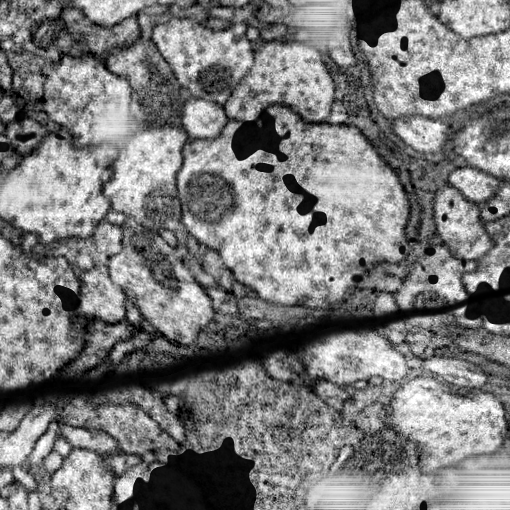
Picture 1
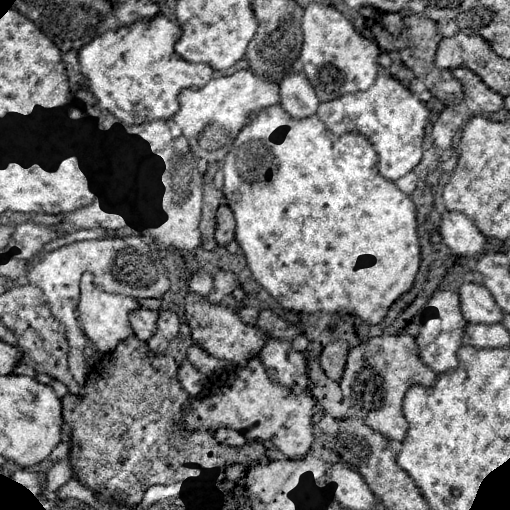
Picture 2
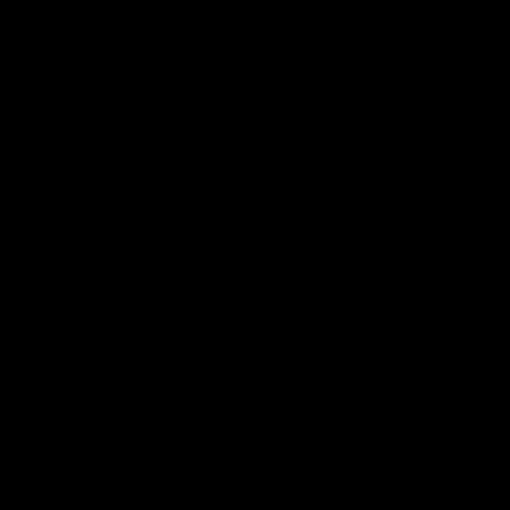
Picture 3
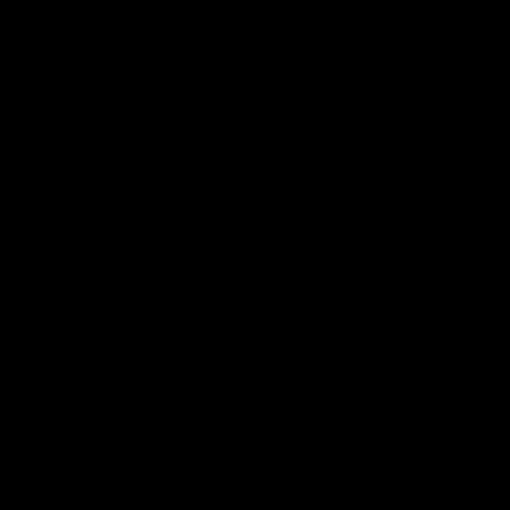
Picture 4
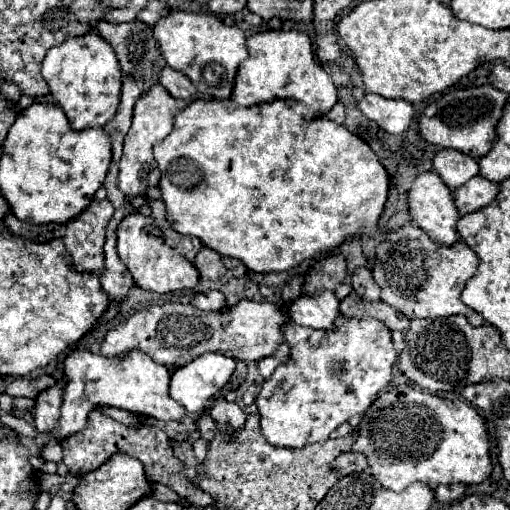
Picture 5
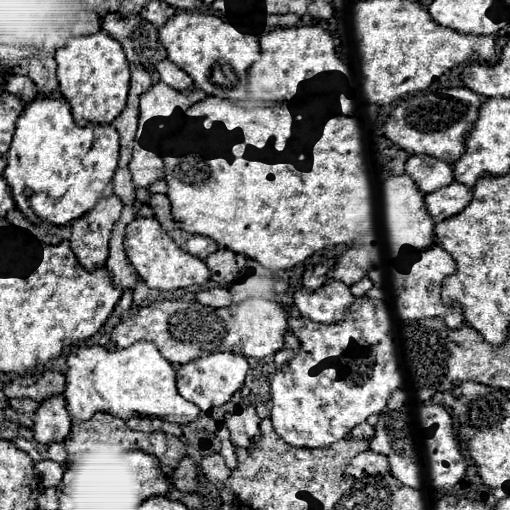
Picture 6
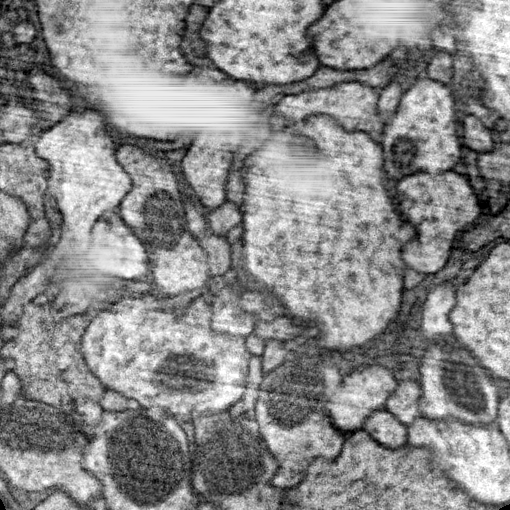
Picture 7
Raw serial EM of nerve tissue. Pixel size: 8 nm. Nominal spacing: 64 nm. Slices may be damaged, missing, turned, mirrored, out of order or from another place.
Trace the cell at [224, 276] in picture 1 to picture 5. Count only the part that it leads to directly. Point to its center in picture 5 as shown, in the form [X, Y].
[210, 265]

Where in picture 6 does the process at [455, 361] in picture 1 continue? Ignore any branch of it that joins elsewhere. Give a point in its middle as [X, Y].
[509, 457]

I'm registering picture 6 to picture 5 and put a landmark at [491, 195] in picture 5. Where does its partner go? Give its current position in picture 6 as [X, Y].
[472, 198]

